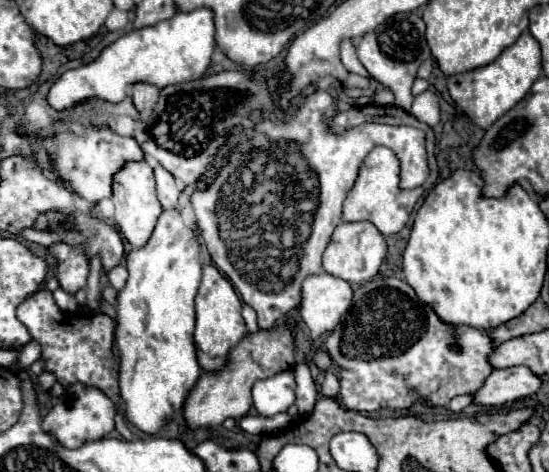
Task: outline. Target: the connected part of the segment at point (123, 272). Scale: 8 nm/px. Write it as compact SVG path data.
M115 266L107 272L107 278L109 278L109 284L115 288L115 290L121 290L127 282L127 268L125 266Z

